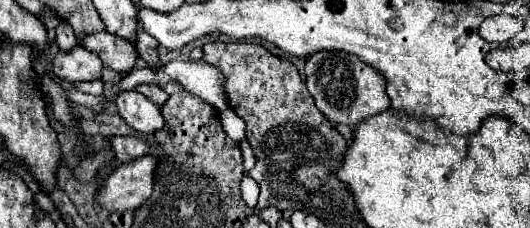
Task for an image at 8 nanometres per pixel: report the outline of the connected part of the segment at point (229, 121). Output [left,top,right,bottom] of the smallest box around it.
[222,110,244,144]

